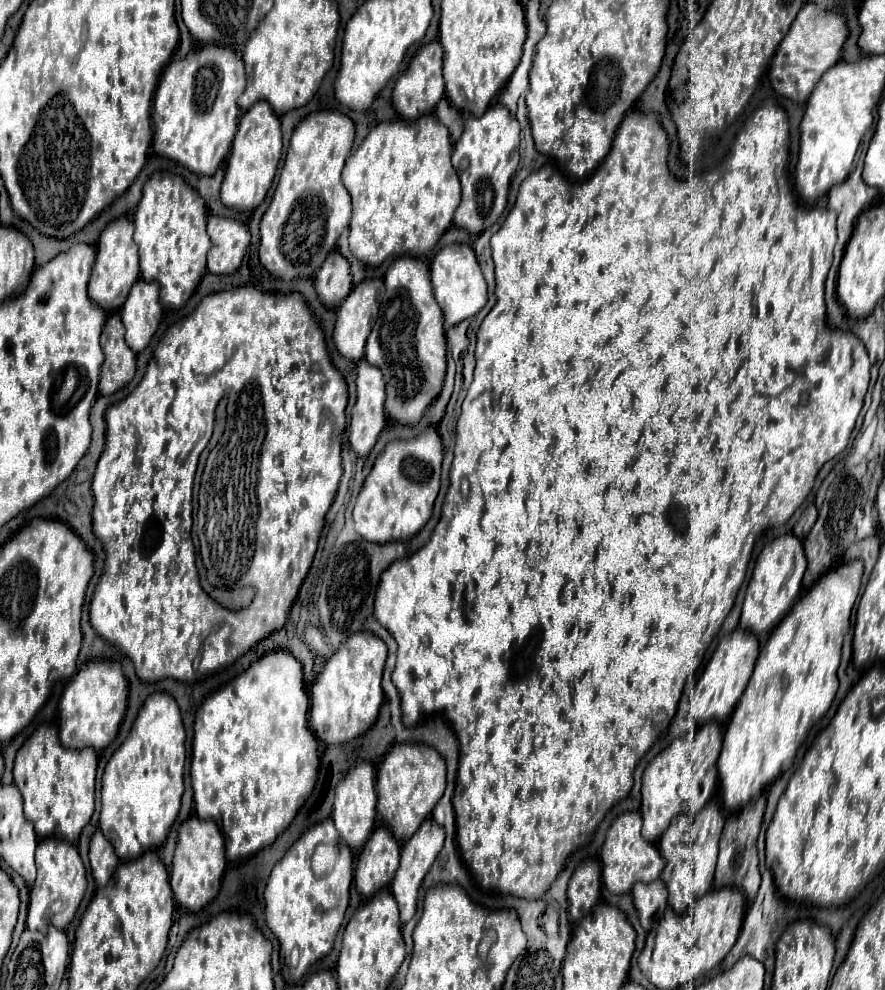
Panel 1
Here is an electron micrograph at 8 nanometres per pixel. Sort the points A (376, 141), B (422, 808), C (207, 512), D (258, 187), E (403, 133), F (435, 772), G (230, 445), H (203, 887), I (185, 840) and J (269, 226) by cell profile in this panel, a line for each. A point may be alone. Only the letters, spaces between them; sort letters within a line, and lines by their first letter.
A E
B F
C G
D
H I
J

